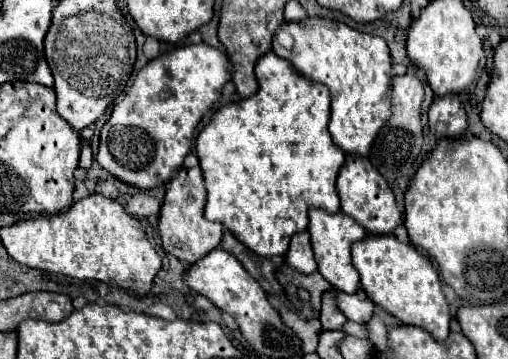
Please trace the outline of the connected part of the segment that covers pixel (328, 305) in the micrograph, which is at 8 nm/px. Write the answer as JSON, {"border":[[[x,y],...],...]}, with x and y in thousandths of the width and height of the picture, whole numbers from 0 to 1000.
{"border":[[[648,805],[648,811],[640,811],[636,816],[636,855],[632,855],[632,900],[636,900],[636,916],[644,916],[644,922],[656,922],[656,916],[671,916],[675,911],[675,900],[683,894],[679,889],[679,877],[671,872],[671,861],[663,855],[663,844],[659,844],[659,805]]]}

